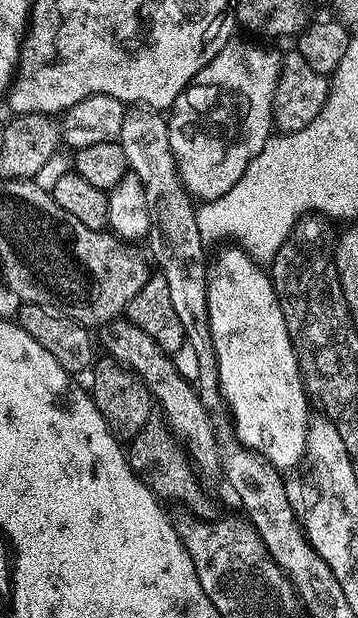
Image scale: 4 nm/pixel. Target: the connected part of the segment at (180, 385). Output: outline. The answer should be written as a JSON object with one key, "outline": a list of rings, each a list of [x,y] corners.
{"outline":[[[119,317],[111,323],[107,323],[99,332],[100,339],[104,342],[104,347],[111,358],[123,363],[126,367],[131,367],[146,385],[146,389],[152,394],[153,400],[164,410],[163,416],[169,428],[182,440],[189,456],[197,464],[217,462],[218,440],[216,437],[216,427],[212,419],[208,416],[205,400],[199,390],[189,380],[182,377],[176,368],[176,360],[171,355],[167,355],[138,325],[128,322],[127,318]]]}

